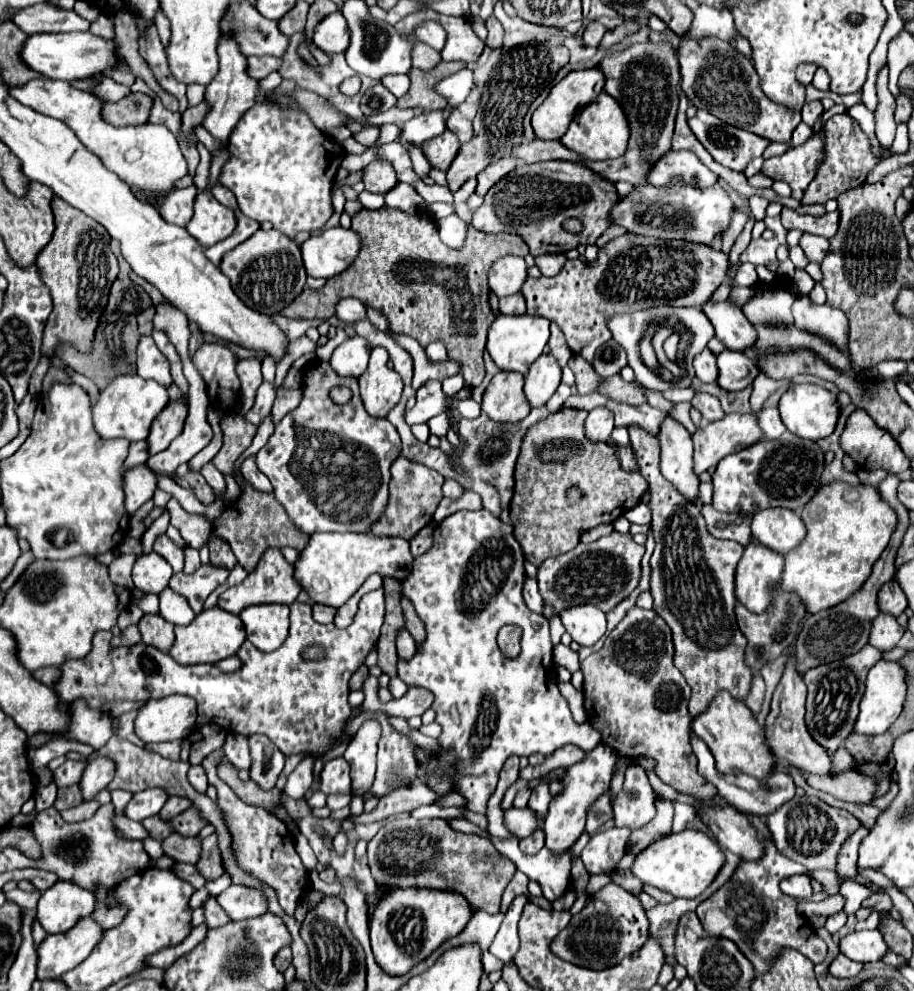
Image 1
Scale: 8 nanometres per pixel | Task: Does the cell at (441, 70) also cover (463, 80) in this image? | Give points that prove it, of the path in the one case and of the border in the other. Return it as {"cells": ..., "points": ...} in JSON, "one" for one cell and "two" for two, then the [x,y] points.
{"cells":"two","points":[[448,108],[447,98],[437,93],[436,86],[445,77],[454,75],[457,71],[467,68]]}

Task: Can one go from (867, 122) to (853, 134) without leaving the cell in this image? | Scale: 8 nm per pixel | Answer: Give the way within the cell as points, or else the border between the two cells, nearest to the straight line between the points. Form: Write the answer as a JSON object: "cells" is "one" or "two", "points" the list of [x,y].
{"cells":"two","points":[[847,112],[854,120],[859,122],[861,129],[869,137],[871,150],[874,155],[879,157],[882,154],[883,147]]}

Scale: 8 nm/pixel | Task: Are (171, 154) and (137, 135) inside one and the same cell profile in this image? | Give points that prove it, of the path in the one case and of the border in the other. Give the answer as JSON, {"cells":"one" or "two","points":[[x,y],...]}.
{"cells":"one","points":[[154,143]]}

